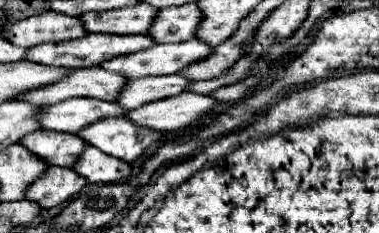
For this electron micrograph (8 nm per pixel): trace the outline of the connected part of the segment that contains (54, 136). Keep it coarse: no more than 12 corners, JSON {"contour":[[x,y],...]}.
{"contour":[[37,130],[21,144],[51,166],[71,168],[89,146],[77,134]]}

